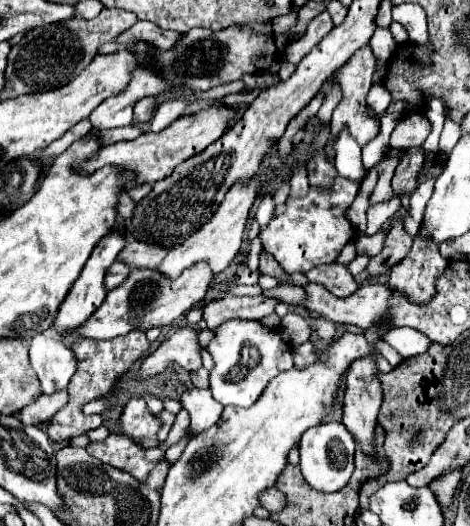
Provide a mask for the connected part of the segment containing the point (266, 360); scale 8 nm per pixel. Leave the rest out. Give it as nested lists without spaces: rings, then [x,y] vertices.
[[[226,321],[226,325],[220,325],[212,333],[212,341],[206,345],[206,351],[214,359],[214,367],[210,371],[210,391],[222,405],[250,407],[266,389],[270,379],[292,369],[292,347],[280,337],[278,329],[262,325],[262,321]]]

